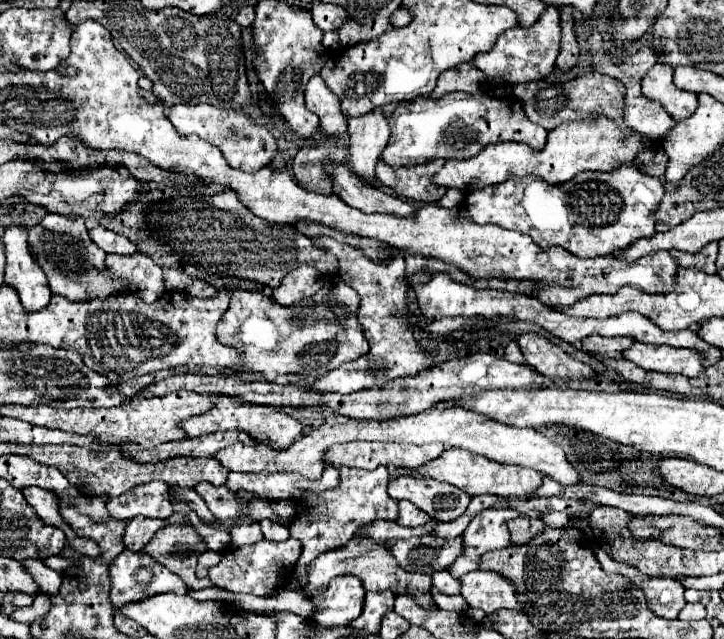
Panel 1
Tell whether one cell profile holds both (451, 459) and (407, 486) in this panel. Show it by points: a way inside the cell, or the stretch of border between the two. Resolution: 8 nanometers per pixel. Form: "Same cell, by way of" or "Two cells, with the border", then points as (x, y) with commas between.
Two cells, with the border (394, 474), (396, 476), (409, 474), (415, 477), (428, 477), (437, 481), (451, 483), (451, 485), (462, 489), (467, 495), (472, 497)

